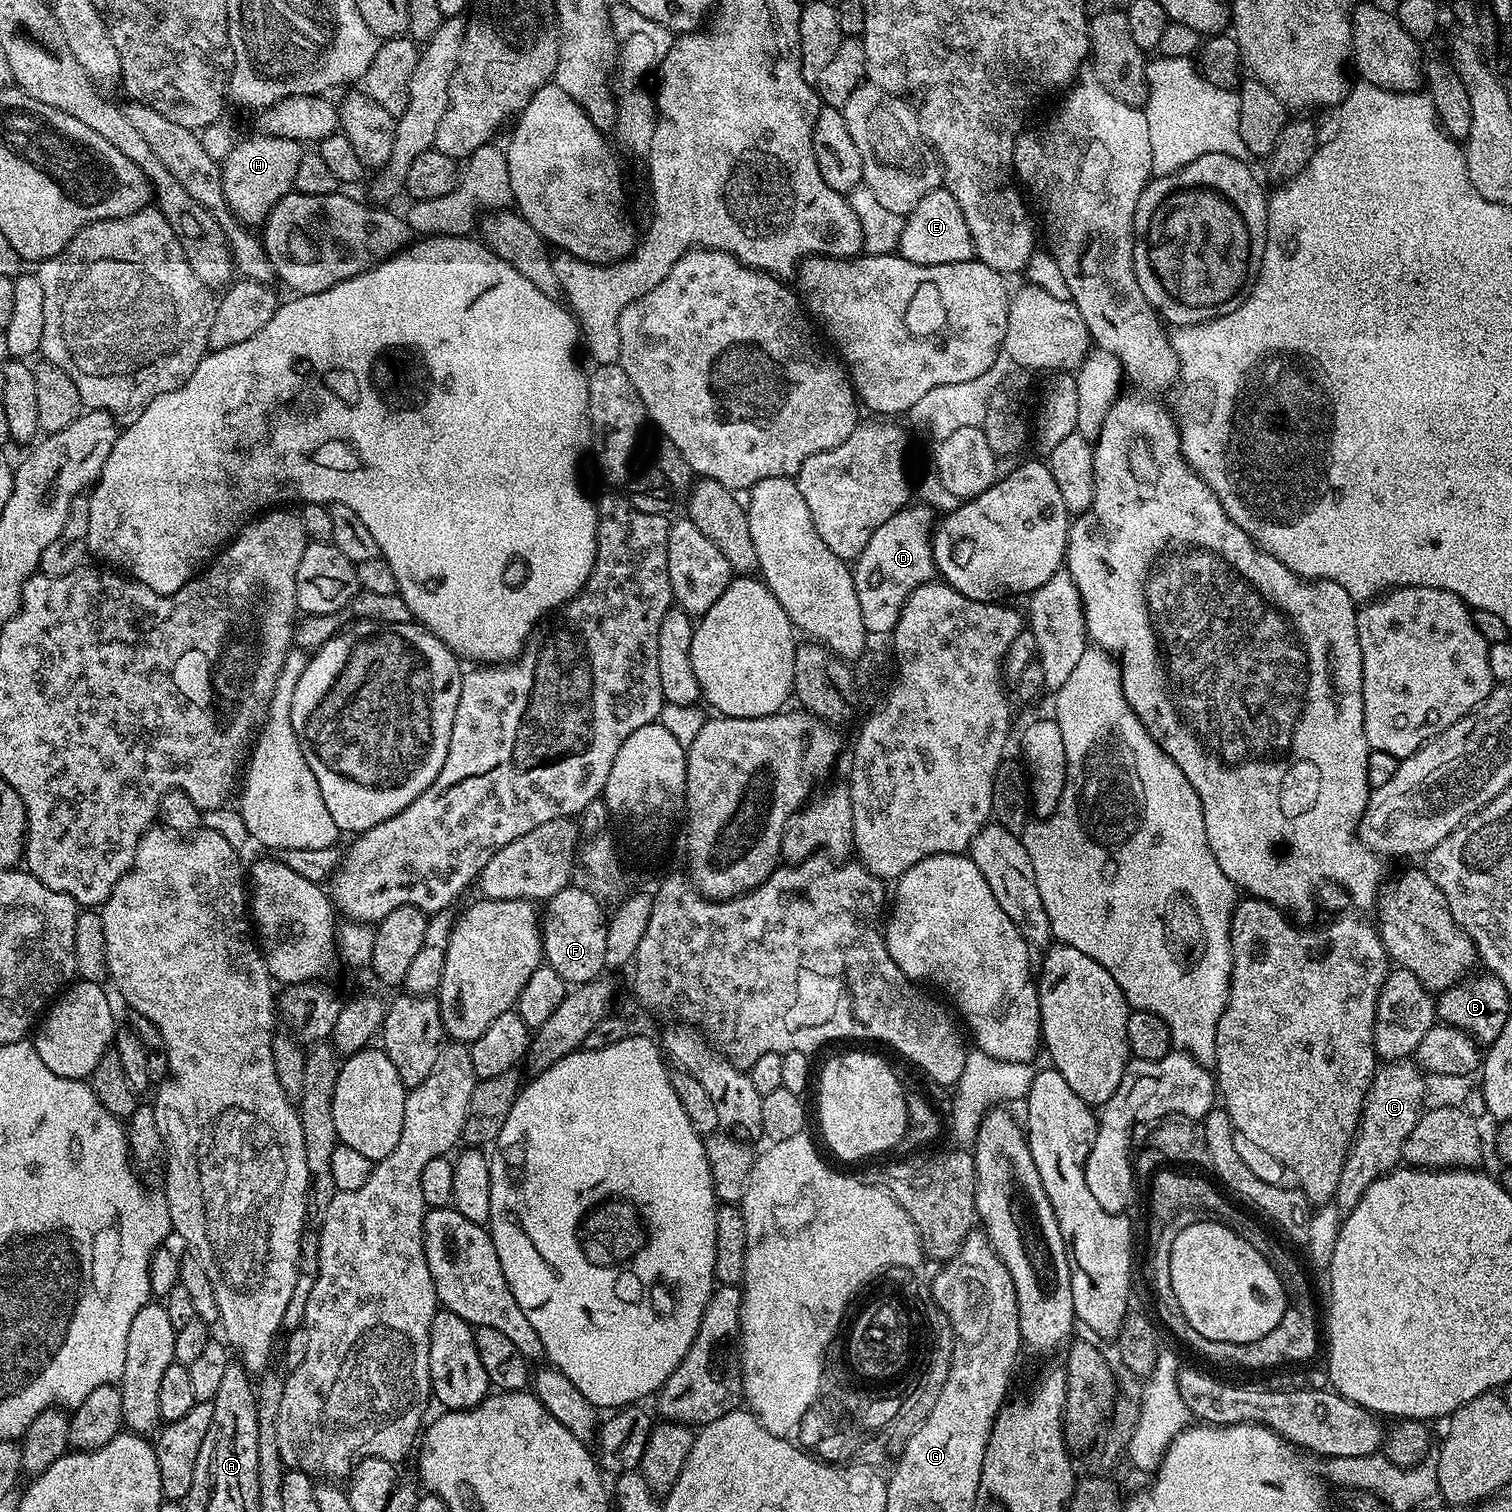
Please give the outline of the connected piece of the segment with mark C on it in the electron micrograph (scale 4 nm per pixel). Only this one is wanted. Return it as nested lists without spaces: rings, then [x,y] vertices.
[[[1388,1062],[1377,1071],[1364,1099],[1364,1109],[1360,1115],[1360,1125],[1356,1127],[1356,1136],[1352,1139],[1352,1149],[1342,1166],[1342,1178],[1338,1178],[1334,1202],[1341,1213],[1351,1212],[1354,1206],[1358,1206],[1366,1190],[1370,1190],[1373,1182],[1401,1163],[1406,1138],[1410,1138],[1410,1130],[1414,1130],[1420,1121],[1425,1107],[1424,1079],[1425,1073],[1412,1062]]]

